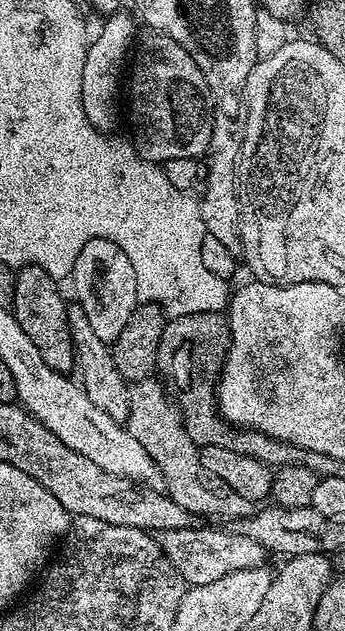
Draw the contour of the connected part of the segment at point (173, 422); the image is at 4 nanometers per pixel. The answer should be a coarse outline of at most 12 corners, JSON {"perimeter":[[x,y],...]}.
{"perimeter":[[158,378],[131,387],[125,426],[166,494],[195,517],[252,514],[199,460]]}

